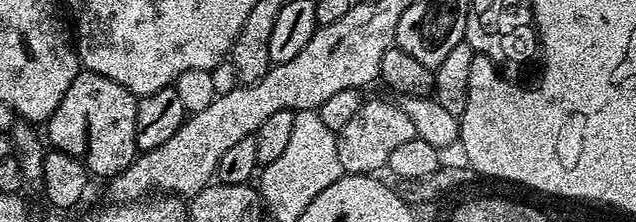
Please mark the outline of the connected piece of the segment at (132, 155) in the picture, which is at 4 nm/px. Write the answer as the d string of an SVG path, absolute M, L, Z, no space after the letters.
M81 70L73 78L73 86L65 90L65 98L61 98L57 110L46 120L46 139L51 139L54 151L77 158L92 177L110 178L126 170L136 158L138 105L139 100L125 86L101 74Z

